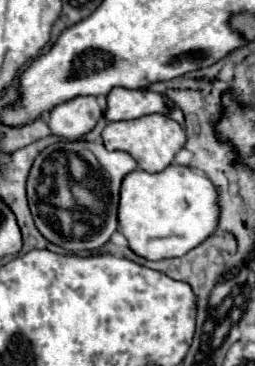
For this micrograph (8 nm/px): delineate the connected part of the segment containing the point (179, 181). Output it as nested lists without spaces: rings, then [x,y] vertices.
[[[168,165],[160,173],[136,169],[128,173],[122,183],[118,207],[120,233],[128,239],[130,249],[144,259],[182,257],[216,231],[218,217],[216,185],[202,171],[192,167]]]

